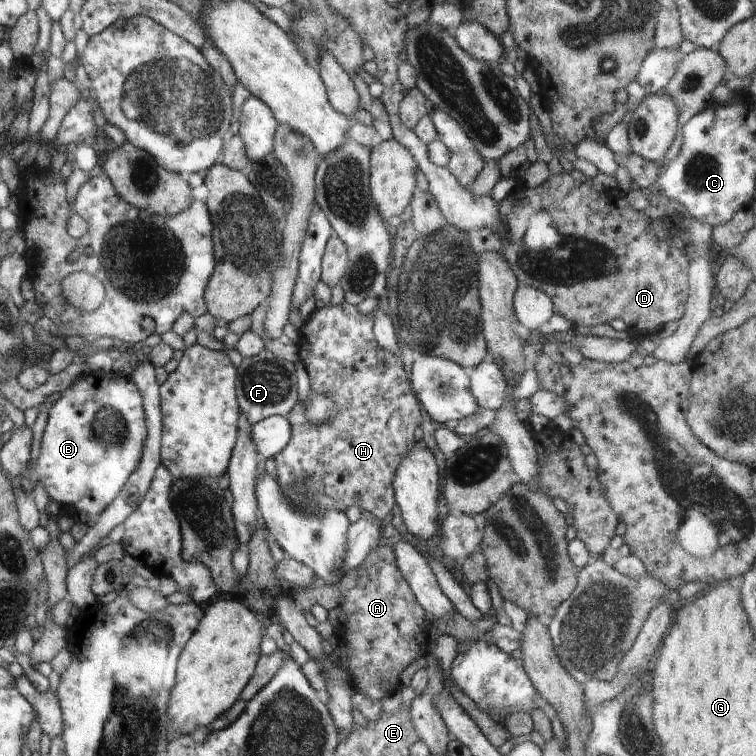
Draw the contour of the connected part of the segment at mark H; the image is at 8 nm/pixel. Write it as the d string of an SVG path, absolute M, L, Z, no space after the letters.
M344 301L342 304L332 305L327 304L322 309L317 309L312 317L299 328L299 337L297 342L298 362L303 364L303 367L308 373L312 390L317 393L328 395L332 397L339 406L338 414L325 425L313 425L305 415L305 405L300 401L292 407L292 410L285 416L291 426L291 437L289 443L280 451L277 452L273 459L276 463L276 482L285 495L285 499L293 509L303 511L304 515L310 517L318 517L323 515L326 509L332 509L345 513L348 507L358 506L361 510L372 512L375 518L379 521L384 520L388 516L388 512L394 508L395 492L393 489L393 478L399 462L411 451L415 446L414 430L421 425L422 422L422 408L415 392L412 390L411 382L406 377L404 365L400 354L394 354L385 348L379 346L373 333L373 313L364 315L360 314L358 307L351 305Z

